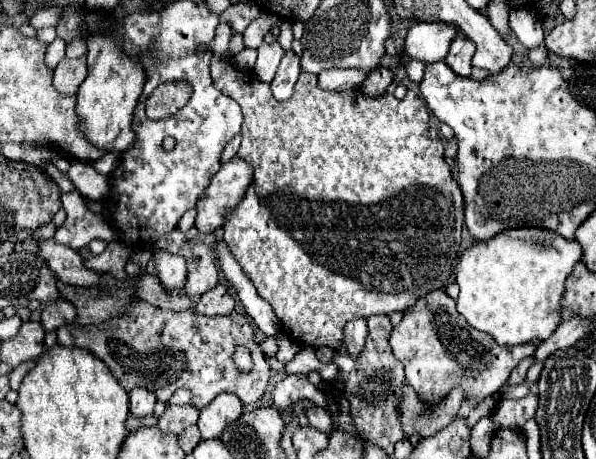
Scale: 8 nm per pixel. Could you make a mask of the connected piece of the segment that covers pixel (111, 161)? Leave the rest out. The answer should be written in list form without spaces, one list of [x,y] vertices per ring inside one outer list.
[[[109,153],[109,155],[107,155],[107,157],[103,157],[101,161],[93,161],[93,163],[91,163],[91,167],[93,167],[95,171],[103,173],[103,175],[109,175],[109,173],[113,173],[113,171],[115,171],[119,157],[121,157],[121,153]]]

